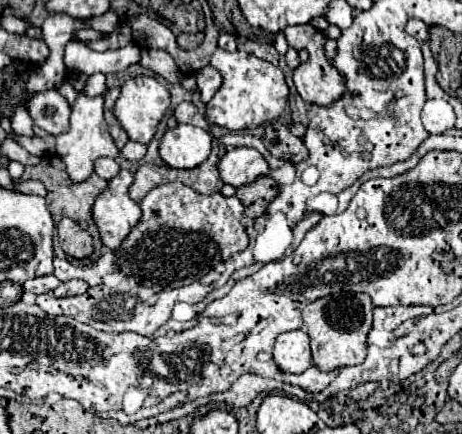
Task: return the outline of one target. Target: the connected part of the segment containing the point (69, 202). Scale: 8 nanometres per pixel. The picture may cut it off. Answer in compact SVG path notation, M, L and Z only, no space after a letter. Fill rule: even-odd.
M45 155L39 165L35 165L35 167L25 167L25 173L23 173L21 179L23 179L23 181L27 181L27 179L37 179L37 181L41 181L41 183L47 187L47 205L49 205L49 211L51 211L55 223L59 223L63 217L69 217L69 219L73 219L81 229L85 229L87 233L93 235L93 241L95 241L95 259L97 259L97 257L101 255L103 243L101 243L101 239L99 239L99 229L95 227L95 221L93 221L93 215L91 215L91 203L95 203L95 199L107 189L107 181L93 173L87 181L75 185L75 183L67 177L67 171L65 171L65 167L63 167L63 161L61 161L57 155Z

